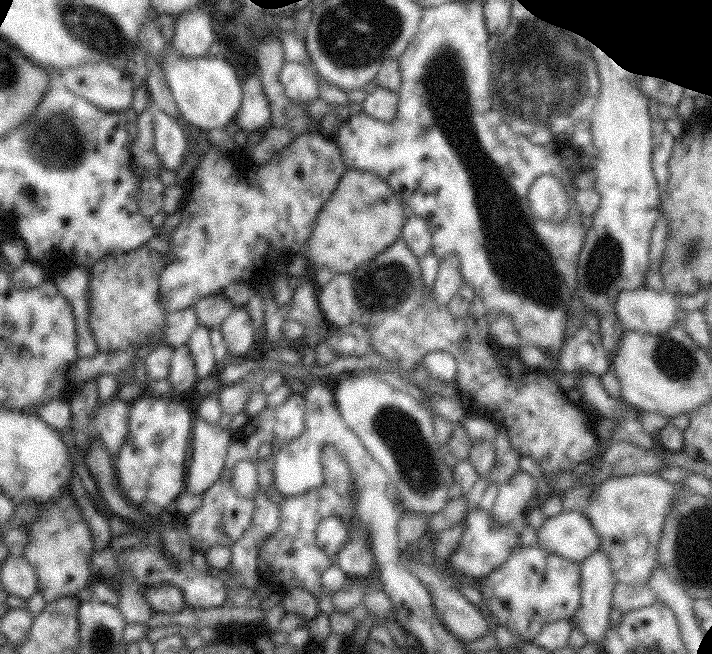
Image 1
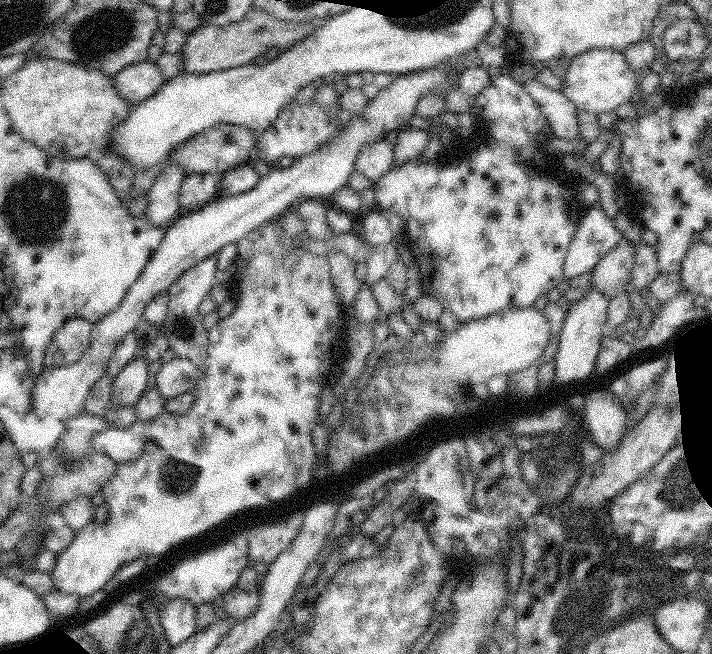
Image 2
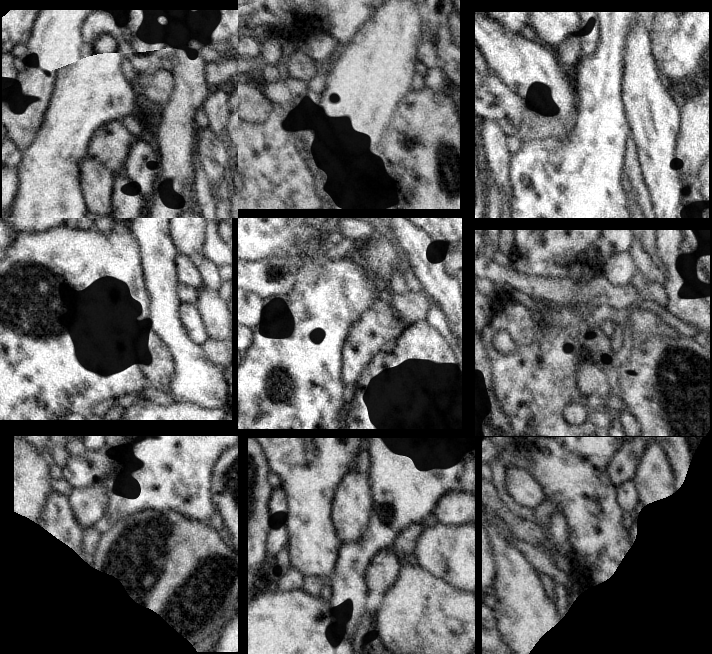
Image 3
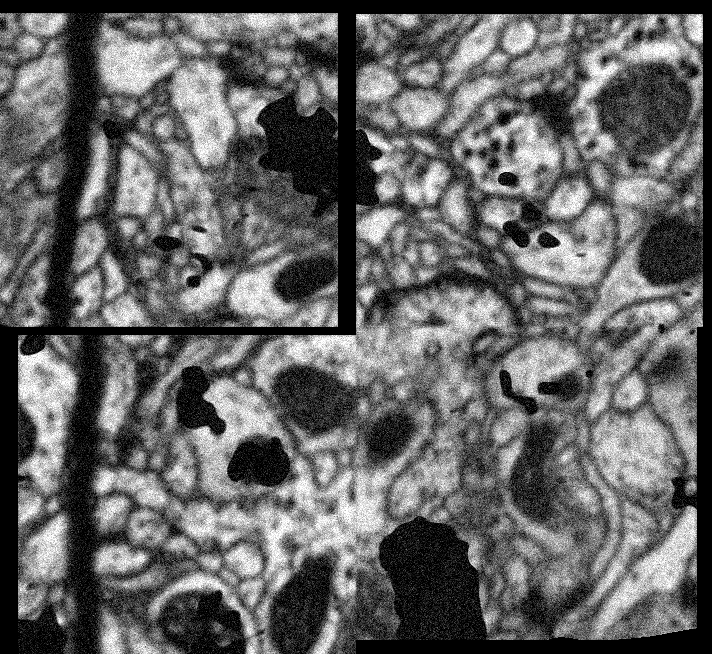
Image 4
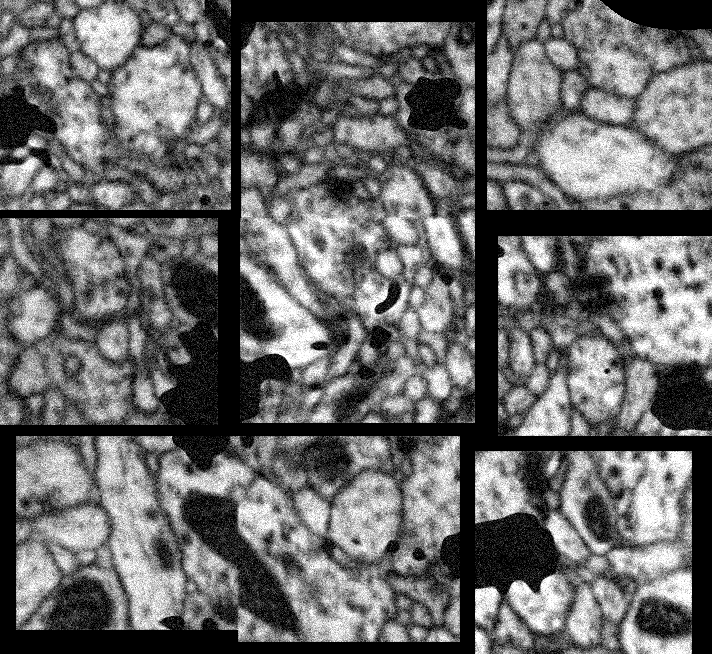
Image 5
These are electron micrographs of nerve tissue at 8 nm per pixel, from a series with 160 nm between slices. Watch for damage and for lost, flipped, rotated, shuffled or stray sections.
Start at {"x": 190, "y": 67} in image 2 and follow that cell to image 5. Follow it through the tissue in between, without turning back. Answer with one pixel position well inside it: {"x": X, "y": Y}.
{"x": 534, "y": 94}

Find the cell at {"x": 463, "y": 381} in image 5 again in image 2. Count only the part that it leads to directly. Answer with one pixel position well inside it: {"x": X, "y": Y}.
{"x": 178, "y": 376}

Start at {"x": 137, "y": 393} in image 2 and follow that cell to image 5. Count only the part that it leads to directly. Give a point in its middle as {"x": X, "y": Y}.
{"x": 521, "y": 358}

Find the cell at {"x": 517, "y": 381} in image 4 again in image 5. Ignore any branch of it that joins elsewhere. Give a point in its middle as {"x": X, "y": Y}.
{"x": 46, "y": 476}

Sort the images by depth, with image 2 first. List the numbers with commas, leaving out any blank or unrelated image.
2, 3, 5, 1, 4

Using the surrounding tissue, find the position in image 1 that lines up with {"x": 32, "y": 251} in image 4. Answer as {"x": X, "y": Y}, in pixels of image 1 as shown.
{"x": 77, "y": 344}

